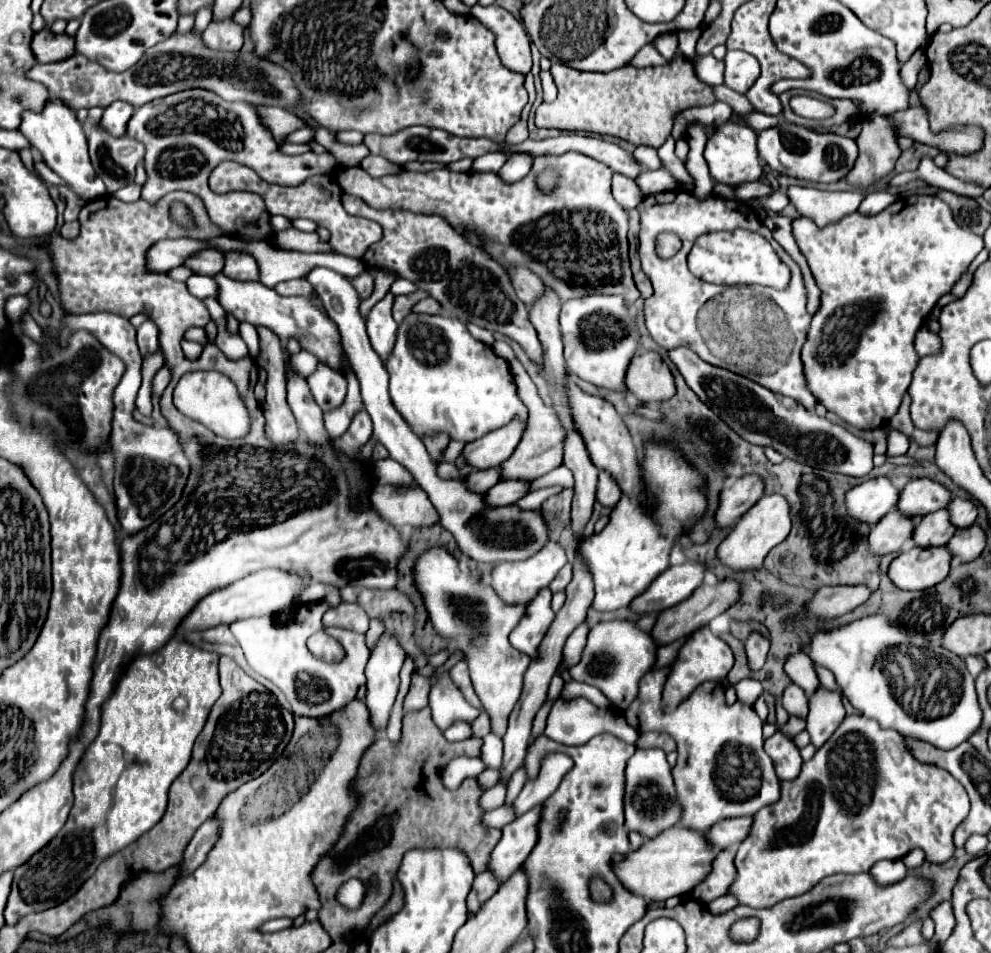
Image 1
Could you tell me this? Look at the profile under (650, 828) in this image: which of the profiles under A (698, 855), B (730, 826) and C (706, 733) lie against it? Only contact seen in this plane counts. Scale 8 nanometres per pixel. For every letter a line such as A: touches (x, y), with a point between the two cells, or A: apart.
A: touches (661, 831)
B: apart
C: touches (675, 795)

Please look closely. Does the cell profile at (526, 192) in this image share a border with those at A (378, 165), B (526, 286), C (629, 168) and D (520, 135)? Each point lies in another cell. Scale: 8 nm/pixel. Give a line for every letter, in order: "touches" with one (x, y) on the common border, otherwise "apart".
A: touches (377, 177)
B: touches (530, 271)
C: touches (582, 153)
D: apart

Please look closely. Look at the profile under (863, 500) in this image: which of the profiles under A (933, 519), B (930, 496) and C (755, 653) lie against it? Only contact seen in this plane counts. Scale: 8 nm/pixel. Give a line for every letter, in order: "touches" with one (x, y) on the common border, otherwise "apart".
A: apart
B: touches (897, 499)
C: apart

